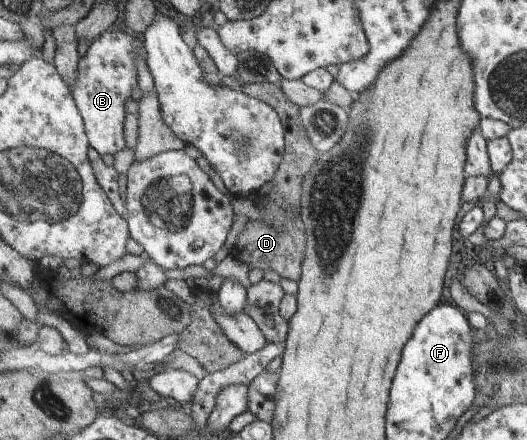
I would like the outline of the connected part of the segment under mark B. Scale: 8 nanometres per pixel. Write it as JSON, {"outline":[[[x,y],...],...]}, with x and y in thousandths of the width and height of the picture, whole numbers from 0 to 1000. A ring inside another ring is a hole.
{"outline":[[[211,66],[188,89],[180,91],[167,109],[167,118],[152,130],[150,175],[137,202],[137,216],[144,225],[144,239],[152,257],[159,261],[165,311],[175,334],[194,355],[199,350],[218,352],[241,334],[237,320],[237,270],[241,270],[241,230],[252,220],[252,207],[260,202],[260,130],[268,120],[269,95],[249,75]]]}

